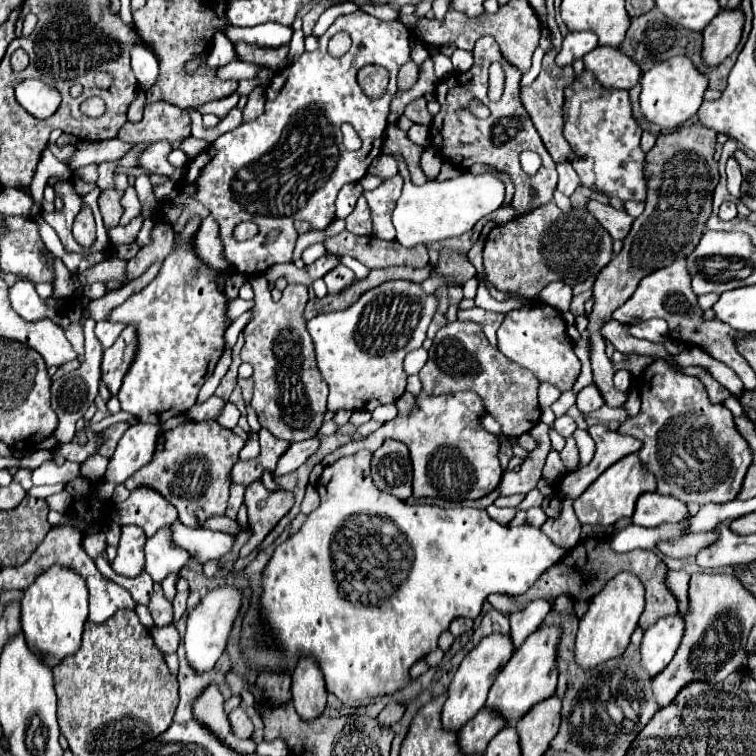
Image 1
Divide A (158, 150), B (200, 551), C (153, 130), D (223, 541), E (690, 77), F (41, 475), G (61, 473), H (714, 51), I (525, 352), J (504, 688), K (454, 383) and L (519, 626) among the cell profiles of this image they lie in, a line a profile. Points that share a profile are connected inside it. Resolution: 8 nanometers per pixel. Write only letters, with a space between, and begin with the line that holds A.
A
B D
C
E
F G
H
I
J
K
L

